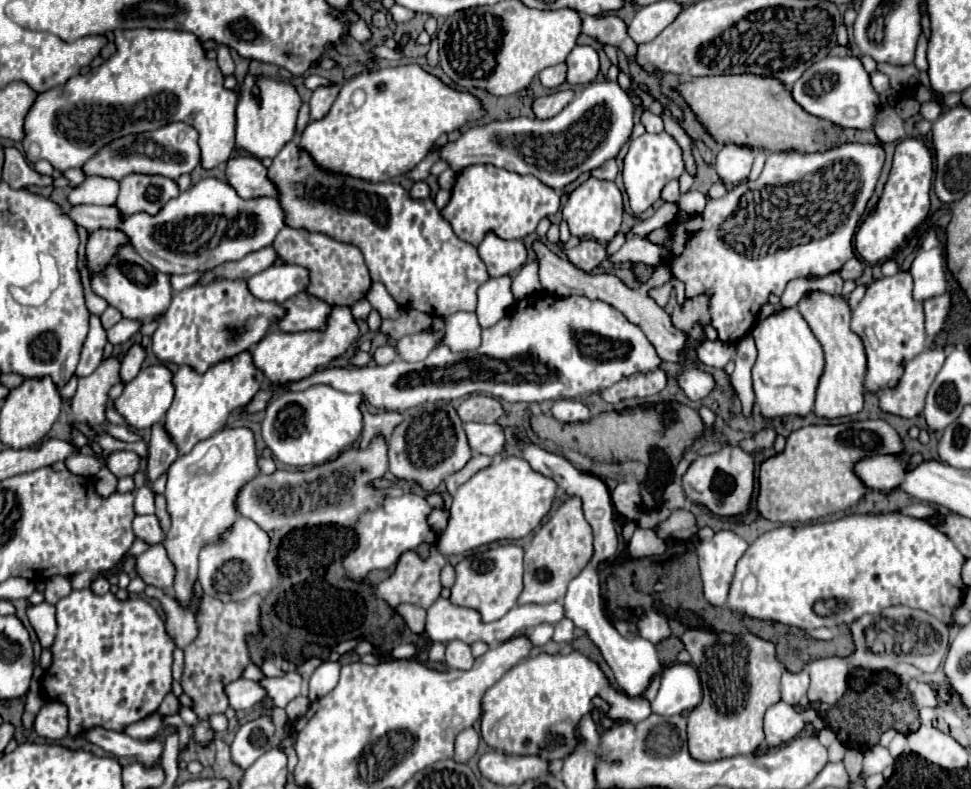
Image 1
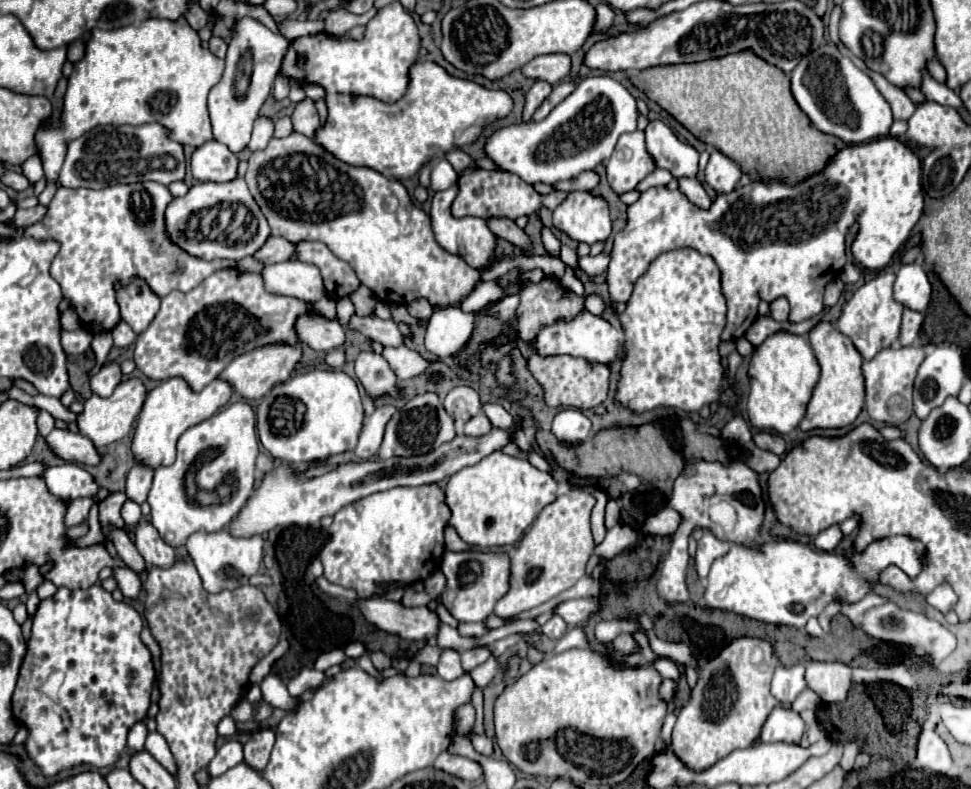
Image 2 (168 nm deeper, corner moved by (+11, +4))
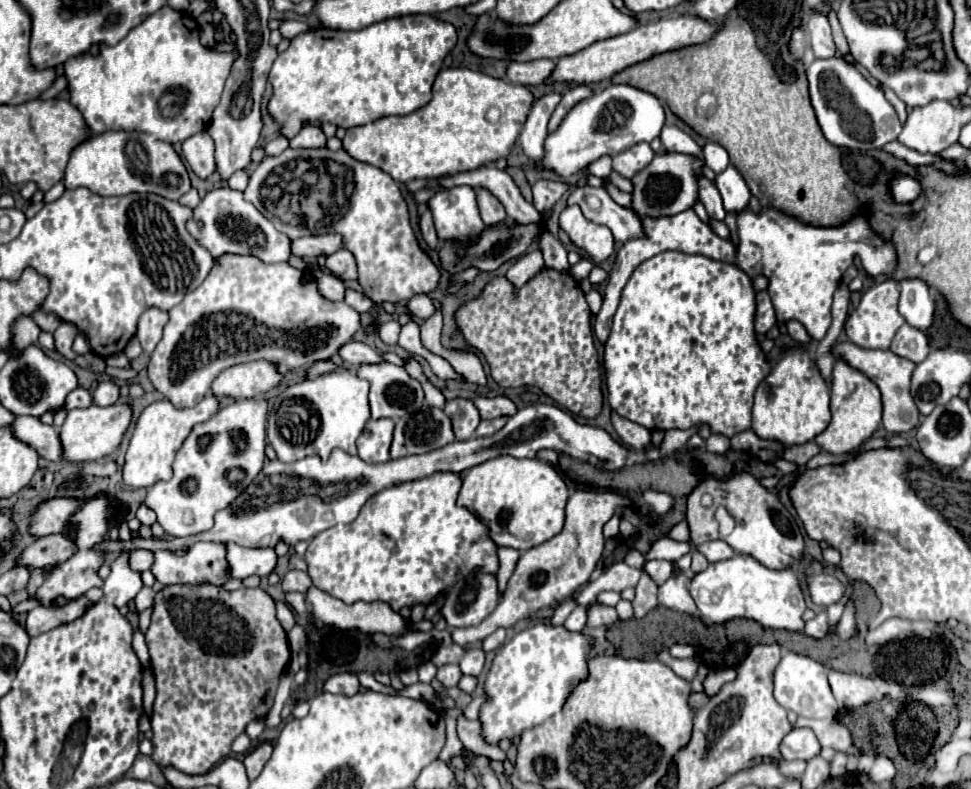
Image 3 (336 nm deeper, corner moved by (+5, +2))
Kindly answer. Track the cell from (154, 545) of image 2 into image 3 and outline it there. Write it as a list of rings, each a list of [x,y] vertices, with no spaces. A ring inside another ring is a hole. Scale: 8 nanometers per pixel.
[[[195,543],[193,551],[185,551],[183,555],[177,555],[173,551],[155,551],[155,563],[153,563],[153,575],[157,577],[157,581],[165,587],[169,585],[215,585],[215,587],[223,587],[229,579],[231,579],[231,567],[227,563],[227,547],[225,543]]]

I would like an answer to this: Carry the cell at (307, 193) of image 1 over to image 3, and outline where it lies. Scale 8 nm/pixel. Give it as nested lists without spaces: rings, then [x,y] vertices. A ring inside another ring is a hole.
[[[285,149],[277,157],[263,159],[249,177],[249,185],[243,191],[245,199],[253,203],[281,233],[291,241],[305,235],[341,233],[345,249],[355,255],[359,269],[359,283],[363,293],[381,303],[409,301],[419,293],[429,293],[439,283],[439,267],[429,259],[425,251],[419,249],[413,229],[409,225],[409,213],[397,183],[381,169],[353,159],[347,151],[323,149]]]

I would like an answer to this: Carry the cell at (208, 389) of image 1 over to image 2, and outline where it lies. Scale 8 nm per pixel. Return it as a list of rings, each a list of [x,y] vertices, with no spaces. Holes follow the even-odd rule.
[[[169,377],[161,381],[145,399],[143,411],[137,419],[137,429],[133,437],[133,453],[135,459],[149,465],[149,467],[159,467],[159,465],[171,465],[175,461],[175,445],[177,439],[193,425],[199,425],[201,421],[207,421],[217,413],[221,407],[229,403],[233,395],[233,387],[227,381],[221,381],[221,377],[213,379],[205,389],[193,393],[189,389],[187,381],[181,381],[181,377]]]

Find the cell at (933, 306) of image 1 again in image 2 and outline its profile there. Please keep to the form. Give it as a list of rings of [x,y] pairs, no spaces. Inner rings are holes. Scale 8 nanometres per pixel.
[[[905,309],[903,311],[903,325],[901,325],[899,343],[901,345],[911,345],[919,337],[923,321],[923,313],[913,313],[913,309]]]

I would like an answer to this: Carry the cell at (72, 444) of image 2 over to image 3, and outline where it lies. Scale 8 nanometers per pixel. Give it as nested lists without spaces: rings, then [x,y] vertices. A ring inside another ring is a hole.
[[[15,417],[11,423],[15,439],[23,441],[47,461],[61,461],[61,443],[57,429],[41,423],[37,417]]]

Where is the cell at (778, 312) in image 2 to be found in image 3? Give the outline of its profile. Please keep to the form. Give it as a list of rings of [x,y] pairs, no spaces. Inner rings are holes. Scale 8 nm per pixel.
[[[789,321],[789,323],[787,323],[787,331],[789,331],[789,335],[791,335],[797,343],[801,343],[801,345],[807,345],[807,343],[811,341],[811,337],[807,335],[807,329],[805,329],[799,321]]]

